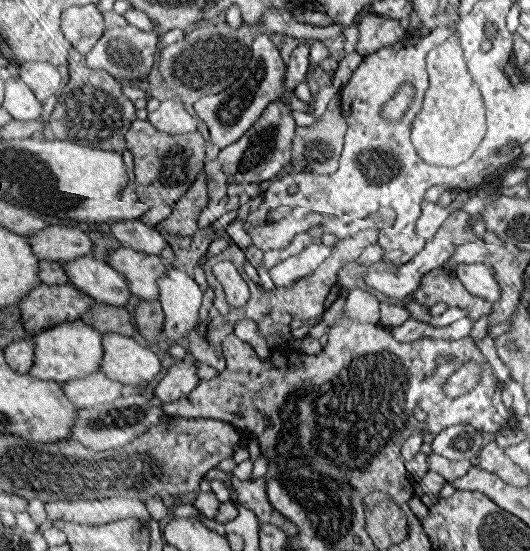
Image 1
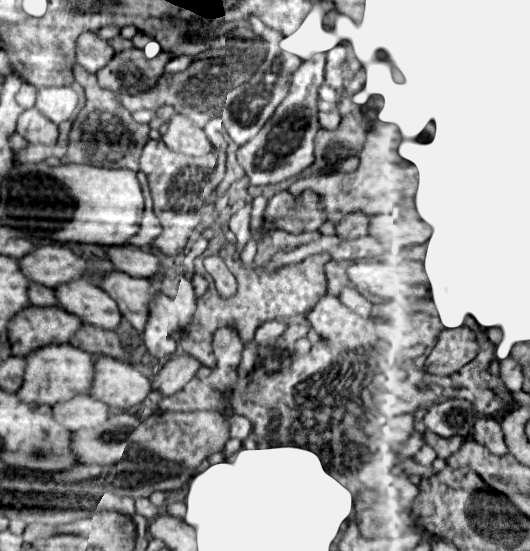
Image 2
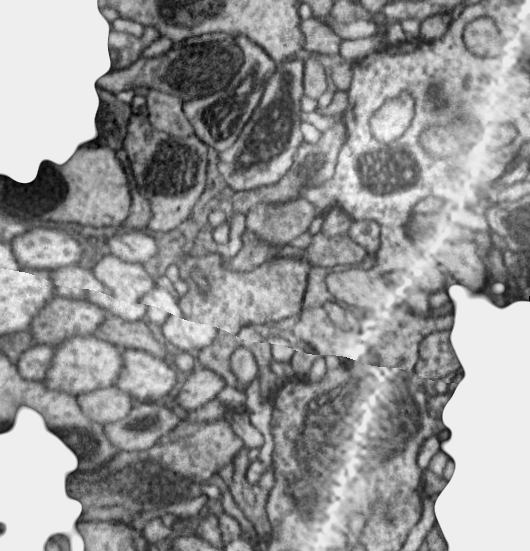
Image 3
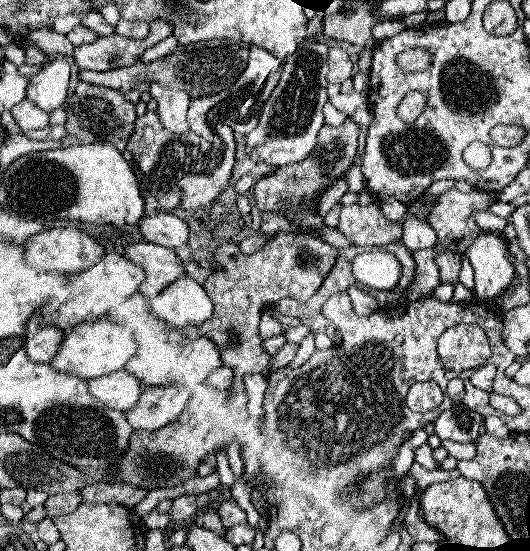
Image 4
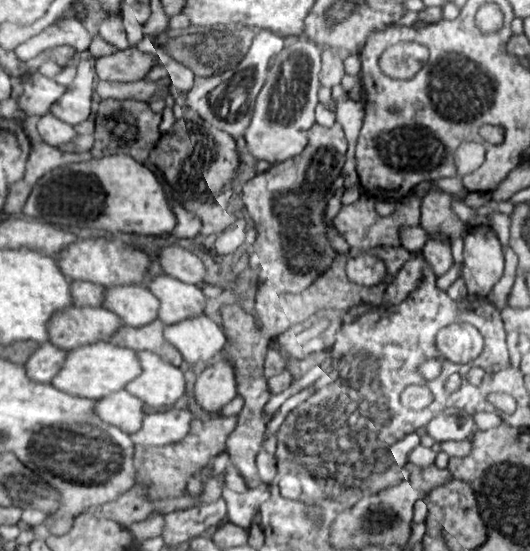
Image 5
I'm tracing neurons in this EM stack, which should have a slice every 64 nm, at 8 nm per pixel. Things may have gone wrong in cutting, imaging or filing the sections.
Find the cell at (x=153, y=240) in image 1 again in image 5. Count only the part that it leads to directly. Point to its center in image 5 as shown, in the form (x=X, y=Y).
(x=181, y=263)

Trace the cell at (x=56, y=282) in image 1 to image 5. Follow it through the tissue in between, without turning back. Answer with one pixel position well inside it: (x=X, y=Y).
(x=86, y=294)

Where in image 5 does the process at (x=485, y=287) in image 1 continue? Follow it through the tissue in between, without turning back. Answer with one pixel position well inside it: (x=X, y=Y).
(x=483, y=268)

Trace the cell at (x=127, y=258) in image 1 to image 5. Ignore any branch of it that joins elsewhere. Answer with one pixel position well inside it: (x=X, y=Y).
(x=179, y=301)

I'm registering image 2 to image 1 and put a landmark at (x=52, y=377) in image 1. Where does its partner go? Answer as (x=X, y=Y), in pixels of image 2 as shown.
(x=33, y=397)

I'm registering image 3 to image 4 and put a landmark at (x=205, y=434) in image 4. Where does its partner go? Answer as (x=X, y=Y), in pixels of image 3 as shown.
(x=204, y=451)

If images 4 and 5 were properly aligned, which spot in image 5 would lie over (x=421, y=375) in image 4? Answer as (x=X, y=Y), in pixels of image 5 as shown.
(x=411, y=375)

